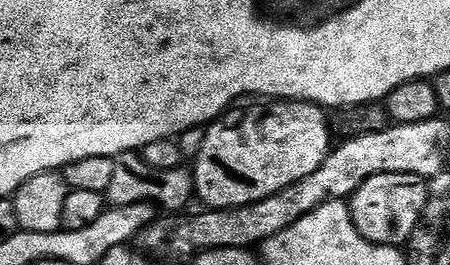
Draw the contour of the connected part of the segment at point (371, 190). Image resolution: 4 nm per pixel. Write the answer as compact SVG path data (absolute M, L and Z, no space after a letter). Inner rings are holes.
M406 172L370 176L370 180L366 180L366 184L359 186L352 194L352 219L362 236L366 236L366 240L370 240L375 246L403 247L420 225L420 218L430 197L428 186L429 183L422 176Z

